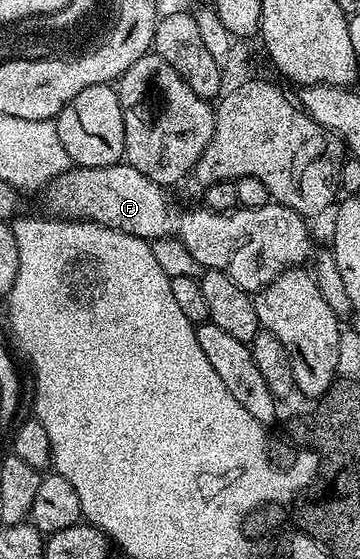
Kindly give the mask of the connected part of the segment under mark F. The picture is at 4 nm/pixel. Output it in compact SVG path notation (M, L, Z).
M117 163L110 167L90 167L89 169L81 169L79 167L70 167L66 172L57 177L51 185L47 186L46 194L48 193L48 209L52 213L57 213L60 217L73 217L76 221L97 221L97 226L100 229L113 229L119 233L125 233L131 237L143 237L145 241L149 243L156 243L159 237L177 237L178 240L184 244L184 249L193 257L194 260L200 264L200 267L204 269L217 269L222 271L226 275L230 275L230 279L234 279L234 283L238 283L238 287L242 287L248 293L253 295L260 292L261 289L265 289L272 280L278 275L282 275L288 269L295 269L303 266L308 256L312 253L312 233L308 230L309 222L300 214L295 213L290 207L285 205L278 205L275 203L269 203L258 207L257 209L245 209L243 207L237 207L230 213L215 213L209 209L203 207L197 207L197 209L183 209L180 205L175 205L174 202L168 198L169 190L165 186L154 183L154 179L150 179L146 175L142 175L142 171L138 171L132 165L127 163Z

